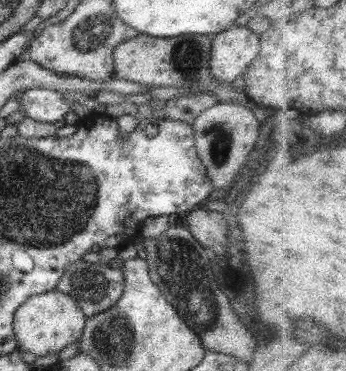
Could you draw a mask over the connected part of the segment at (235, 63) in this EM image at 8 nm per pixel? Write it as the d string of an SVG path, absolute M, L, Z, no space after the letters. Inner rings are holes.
M232 26L211 36L210 74L225 85L240 77L263 49L263 38L246 26Z

